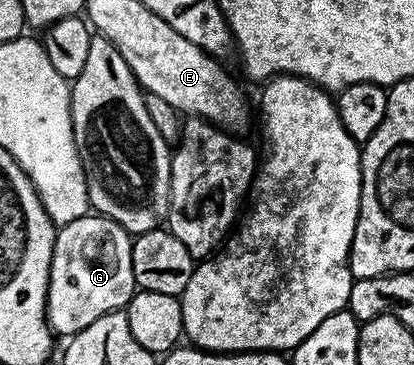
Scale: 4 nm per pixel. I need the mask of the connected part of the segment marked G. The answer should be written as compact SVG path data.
M87 215L57 230L46 292L46 322L59 338L69 339L84 331L100 315L125 310L135 292L132 237L120 223Z

